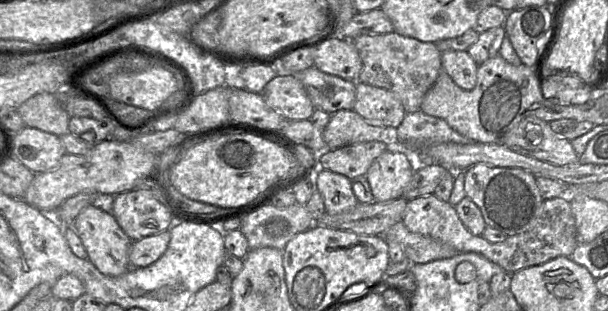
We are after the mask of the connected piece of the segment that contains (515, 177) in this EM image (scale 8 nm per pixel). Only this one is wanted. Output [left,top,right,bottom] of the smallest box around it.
[464,163,543,236]

